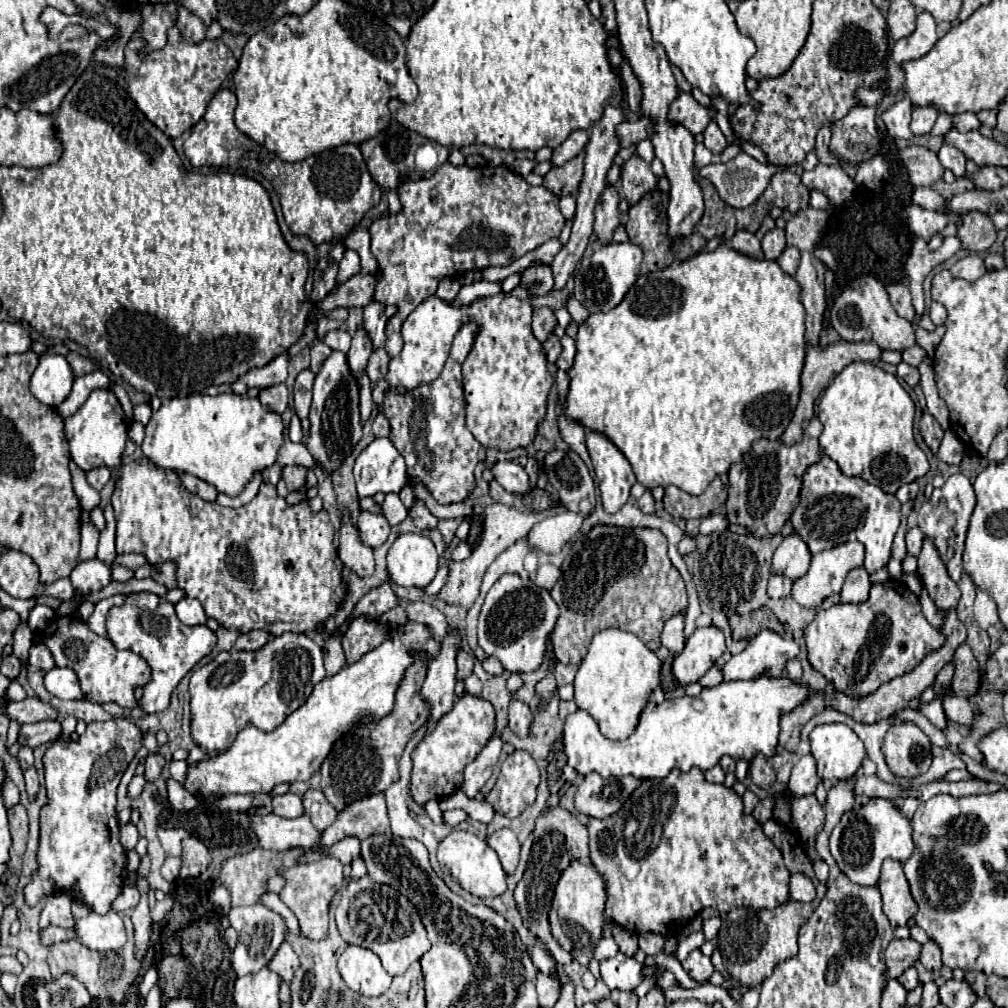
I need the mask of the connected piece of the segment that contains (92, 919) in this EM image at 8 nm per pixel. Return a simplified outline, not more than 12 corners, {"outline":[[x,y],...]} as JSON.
{"outline":[[112,909],[76,919],[78,941],[96,951],[118,951],[124,921]]}

